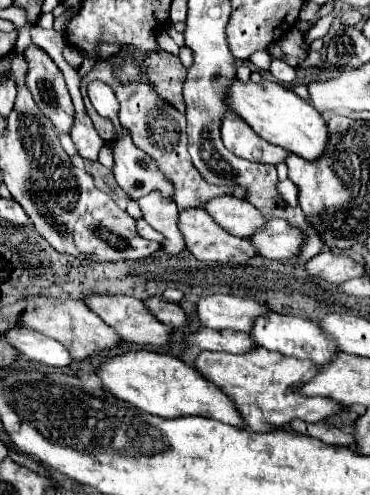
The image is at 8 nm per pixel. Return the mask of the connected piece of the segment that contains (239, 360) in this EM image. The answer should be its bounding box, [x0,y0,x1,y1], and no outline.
[193,348,341,432]

